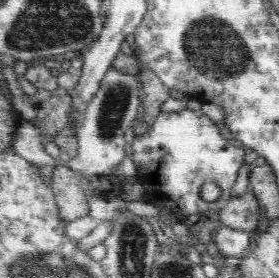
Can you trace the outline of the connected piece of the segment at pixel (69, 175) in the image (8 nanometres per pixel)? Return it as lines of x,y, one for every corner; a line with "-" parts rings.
56,166
52,173
53,193
65,223
89,215
87,195
97,195
91,183
67,166

